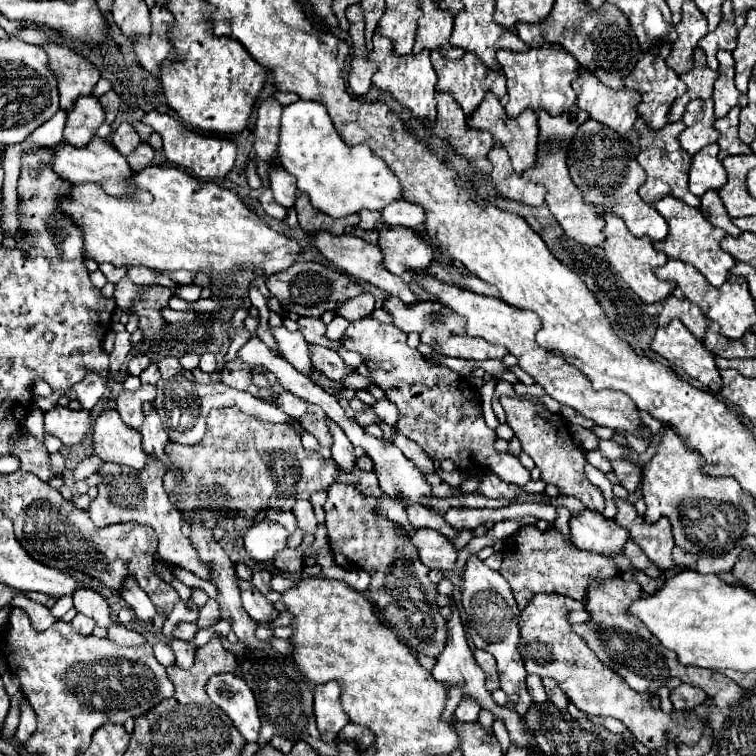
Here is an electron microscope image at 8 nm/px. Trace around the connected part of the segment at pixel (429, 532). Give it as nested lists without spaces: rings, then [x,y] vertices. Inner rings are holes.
[[[400,527],[400,533],[404,533],[418,549],[420,559],[430,567],[438,571],[454,571],[458,551],[454,549],[452,541],[446,539],[440,531],[434,529],[414,529],[414,533],[408,533],[404,527]]]

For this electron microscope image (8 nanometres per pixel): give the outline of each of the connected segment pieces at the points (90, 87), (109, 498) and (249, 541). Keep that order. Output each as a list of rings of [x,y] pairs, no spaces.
[[[46,45],[44,49],[50,57],[52,71],[60,77],[60,107],[68,111],[74,107],[78,97],[92,95],[100,71],[86,57],[66,45]]]
[[[148,457],[148,465],[140,473],[136,473],[130,467],[112,465],[112,463],[104,463],[98,473],[104,475],[104,483],[98,485],[98,497],[92,501],[92,505],[88,509],[88,515],[96,527],[106,527],[106,525],[114,525],[114,523],[150,525],[156,531],[158,541],[160,541],[160,545],[158,545],[160,557],[164,557],[166,561],[170,561],[182,569],[196,573],[202,579],[210,579],[210,567],[200,561],[196,547],[180,531],[182,517],[180,517],[178,509],[170,503],[168,495],[164,493],[164,487],[162,487],[164,465],[160,465],[158,461],[152,461],[152,457]]]
[[[264,519],[246,531],[244,549],[254,561],[268,563],[276,555],[276,551],[282,551],[286,547],[286,537],[288,531],[282,525]]]

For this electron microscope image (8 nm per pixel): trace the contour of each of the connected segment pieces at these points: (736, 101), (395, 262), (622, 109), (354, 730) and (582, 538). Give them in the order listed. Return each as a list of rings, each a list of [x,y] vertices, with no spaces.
[[[720,51],[718,53],[718,81],[714,83],[714,113],[716,117],[724,117],[732,107],[744,103],[744,95],[734,85],[734,59],[732,53]]]
[[[382,227],[380,229],[380,241],[378,247],[384,253],[384,267],[390,269],[390,273],[404,277],[404,273],[424,273],[432,259],[434,259],[434,249],[432,245],[414,229],[410,227]]]
[[[578,69],[578,79],[574,81],[574,91],[578,95],[576,103],[580,109],[588,111],[592,119],[610,125],[610,129],[616,129],[620,135],[628,137],[634,131],[634,123],[638,119],[636,105],[640,103],[640,93],[634,89],[620,89],[614,91],[610,87],[604,87],[596,79],[596,75],[588,73],[588,69]]]
[[[348,723],[348,725],[338,733],[338,737],[344,737],[346,741],[354,741],[354,743],[358,743],[360,747],[372,747],[372,743],[374,743],[372,731],[370,731],[368,727],[364,727],[364,725],[356,725],[356,723]]]
[[[590,509],[570,517],[570,531],[576,547],[600,555],[622,555],[624,543],[630,539],[628,529]]]

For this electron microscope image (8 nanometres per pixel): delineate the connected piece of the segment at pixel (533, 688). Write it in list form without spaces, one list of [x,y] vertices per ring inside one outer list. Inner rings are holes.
[[[528,675],[526,677],[526,687],[528,687],[528,693],[534,701],[546,701],[546,693],[542,693],[544,685],[542,685],[538,675]]]

